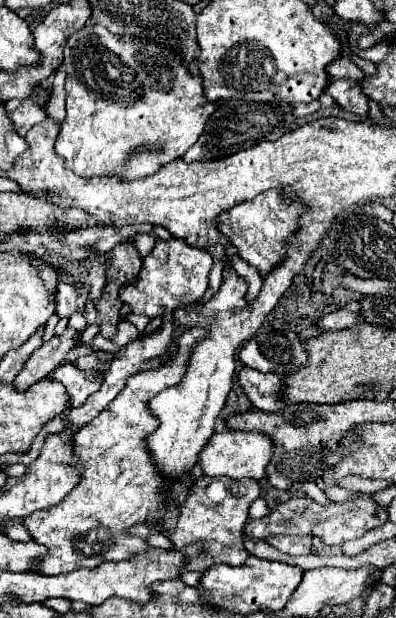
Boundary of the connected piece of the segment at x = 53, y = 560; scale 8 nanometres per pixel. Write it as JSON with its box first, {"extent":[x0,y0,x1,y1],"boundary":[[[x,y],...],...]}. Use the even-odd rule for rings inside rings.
{"extent":[24,328,208,574],"boundary":[[[192,328],[192,330],[184,332],[178,342],[178,352],[174,354],[172,360],[164,362],[156,370],[144,370],[144,372],[136,372],[134,376],[130,376],[124,390],[112,400],[112,404],[108,404],[92,422],[88,422],[84,428],[80,428],[76,432],[76,436],[74,436],[76,456],[84,464],[84,474],[82,474],[80,484],[54,508],[46,508],[46,510],[34,512],[32,516],[24,518],[24,524],[26,524],[28,532],[34,536],[34,540],[48,548],[48,556],[40,562],[38,572],[68,574],[68,572],[74,572],[84,566],[88,566],[88,568],[98,566],[104,560],[114,560],[114,562],[128,560],[140,552],[152,550],[152,546],[148,544],[148,534],[164,534],[166,532],[164,516],[172,510],[180,512],[180,508],[184,506],[184,500],[188,500],[194,480],[202,478],[204,472],[202,472],[200,464],[196,464],[182,478],[166,478],[158,472],[158,466],[146,446],[146,436],[150,432],[154,432],[154,428],[158,428],[160,420],[156,420],[156,416],[152,416],[148,402],[158,392],[182,382],[182,378],[188,370],[190,352],[192,352],[194,344],[204,340],[204,336],[208,336],[206,328]]]}

